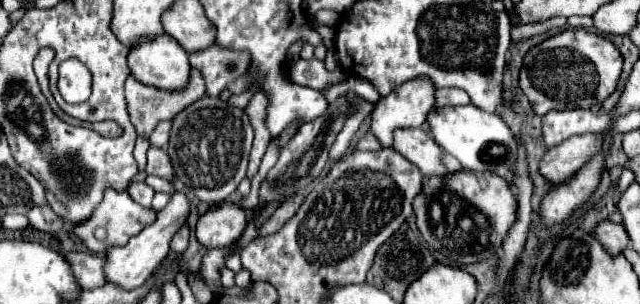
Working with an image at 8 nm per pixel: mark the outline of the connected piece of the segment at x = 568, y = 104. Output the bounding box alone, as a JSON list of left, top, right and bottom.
[519,29,621,115]

